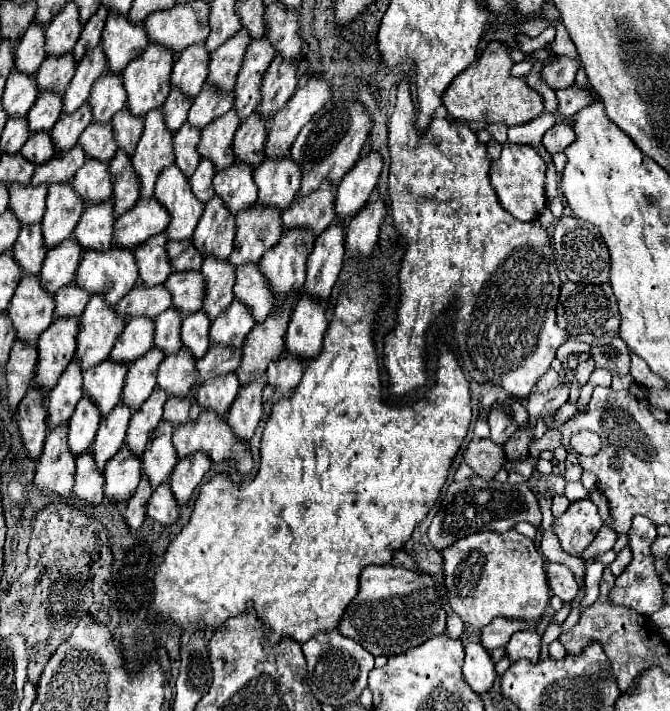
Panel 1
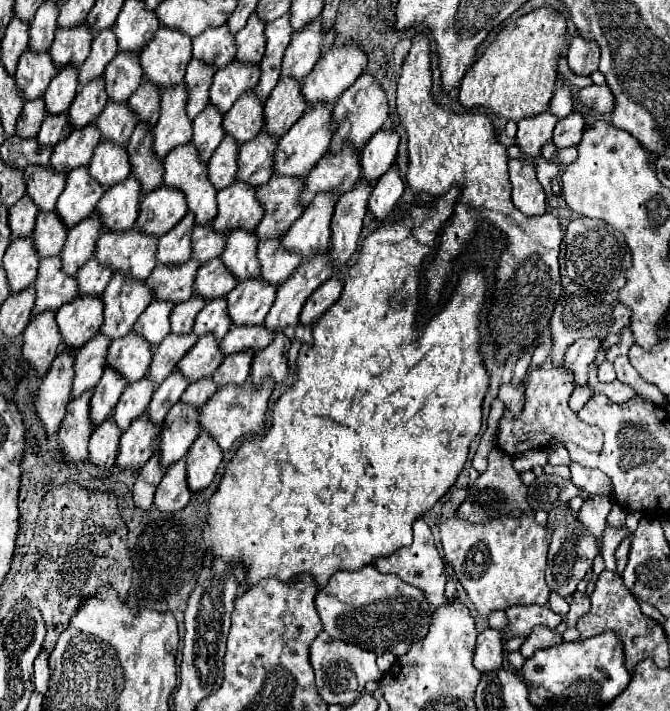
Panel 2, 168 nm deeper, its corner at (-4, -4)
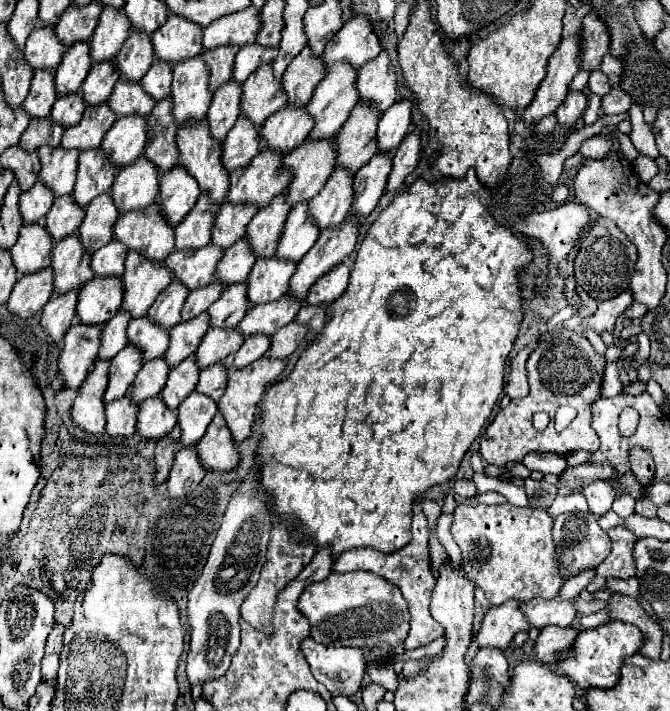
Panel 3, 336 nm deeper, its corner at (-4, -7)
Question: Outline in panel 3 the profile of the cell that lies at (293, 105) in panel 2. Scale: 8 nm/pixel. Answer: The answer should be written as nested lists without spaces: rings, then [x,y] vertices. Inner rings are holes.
[[[304,48],[286,68],[282,84],[292,106],[306,106],[312,98],[314,88],[324,78],[320,56],[310,56],[310,48]]]

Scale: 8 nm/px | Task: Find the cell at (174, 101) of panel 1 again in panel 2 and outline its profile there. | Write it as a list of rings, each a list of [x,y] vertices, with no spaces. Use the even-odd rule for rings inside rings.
[[[192,59],[186,67],[186,77],[184,85],[188,91],[188,101],[186,101],[186,115],[194,119],[206,105],[208,105],[208,87],[212,83],[214,69],[208,65],[202,65],[202,61]]]

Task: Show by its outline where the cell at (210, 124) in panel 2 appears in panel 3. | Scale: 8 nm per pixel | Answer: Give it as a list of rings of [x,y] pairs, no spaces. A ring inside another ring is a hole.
[[[236,80],[222,84],[222,88],[218,88],[214,92],[214,98],[212,98],[206,118],[210,122],[212,136],[220,142],[224,142],[226,134],[230,132],[230,128],[238,120],[240,96],[242,96],[242,84],[238,84]]]

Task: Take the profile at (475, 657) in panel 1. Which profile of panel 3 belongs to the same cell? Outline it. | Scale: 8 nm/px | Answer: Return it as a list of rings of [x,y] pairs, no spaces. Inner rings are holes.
[[[508,600],[506,604],[488,608],[476,638],[480,646],[494,646],[506,650],[514,640],[514,634],[528,630],[530,622],[526,620],[526,616],[522,616],[520,600]]]

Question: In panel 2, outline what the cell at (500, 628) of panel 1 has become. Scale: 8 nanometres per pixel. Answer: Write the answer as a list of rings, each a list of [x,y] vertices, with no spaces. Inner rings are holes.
[[[514,605],[506,609],[508,625],[504,627],[504,637],[510,641],[514,637],[526,637],[536,625],[544,625],[548,629],[556,629],[562,621],[560,615],[556,615],[548,605]]]

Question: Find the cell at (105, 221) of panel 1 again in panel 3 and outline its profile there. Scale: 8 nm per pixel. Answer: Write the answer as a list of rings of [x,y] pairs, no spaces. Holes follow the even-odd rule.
[[[144,156],[124,166],[112,186],[112,198],[118,210],[124,214],[150,206],[158,196],[158,178],[158,166],[154,166],[154,162],[146,160]]]

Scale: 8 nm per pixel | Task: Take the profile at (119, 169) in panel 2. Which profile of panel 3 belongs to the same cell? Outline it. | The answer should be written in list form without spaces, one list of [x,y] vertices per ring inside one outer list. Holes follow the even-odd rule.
[[[146,116],[118,118],[102,140],[102,150],[106,152],[106,158],[112,160],[118,168],[132,164],[144,152],[146,130],[148,130]]]

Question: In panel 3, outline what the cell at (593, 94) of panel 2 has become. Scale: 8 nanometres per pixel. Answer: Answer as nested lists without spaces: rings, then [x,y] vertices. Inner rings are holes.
[[[614,86],[610,90],[608,96],[602,98],[602,110],[604,114],[620,114],[620,112],[628,112],[630,110],[630,96],[628,92],[622,92],[618,86]]]

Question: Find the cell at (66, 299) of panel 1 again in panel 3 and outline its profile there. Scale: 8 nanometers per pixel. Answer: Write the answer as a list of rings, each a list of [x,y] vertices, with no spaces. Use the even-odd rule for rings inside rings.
[[[112,240],[92,254],[92,270],[96,276],[122,276],[126,254],[126,248],[118,240]]]

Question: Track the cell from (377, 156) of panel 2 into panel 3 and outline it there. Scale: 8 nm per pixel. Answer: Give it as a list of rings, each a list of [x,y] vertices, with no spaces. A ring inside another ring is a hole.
[[[398,100],[394,102],[380,118],[378,122],[378,146],[382,152],[394,152],[398,144],[404,140],[408,128],[410,128],[410,112],[412,102],[410,100]]]

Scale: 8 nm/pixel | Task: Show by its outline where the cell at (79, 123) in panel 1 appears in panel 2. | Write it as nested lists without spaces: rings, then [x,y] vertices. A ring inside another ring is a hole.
[[[102,79],[90,81],[88,85],[84,85],[68,109],[68,121],[72,129],[84,129],[86,125],[94,123],[94,119],[102,113],[106,103],[108,103],[108,97],[106,97]]]

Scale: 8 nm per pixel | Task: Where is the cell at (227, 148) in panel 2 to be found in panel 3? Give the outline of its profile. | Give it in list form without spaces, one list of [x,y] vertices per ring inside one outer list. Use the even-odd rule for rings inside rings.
[[[238,116],[234,128],[228,132],[224,140],[224,156],[222,162],[228,172],[250,164],[250,160],[260,152],[260,128]]]

